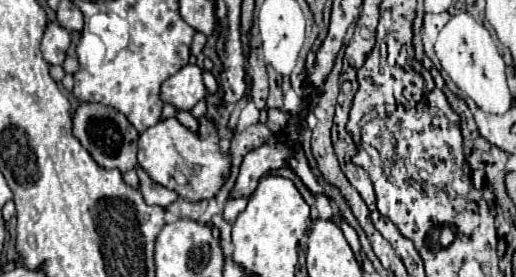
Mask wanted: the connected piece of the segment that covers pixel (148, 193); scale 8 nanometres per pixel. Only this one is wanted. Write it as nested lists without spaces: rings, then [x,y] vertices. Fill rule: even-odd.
[[[138,167],[136,171],[138,171],[138,177],[140,177],[140,193],[142,193],[142,197],[144,197],[144,201],[148,205],[166,207],[166,205],[170,205],[170,203],[174,203],[178,199],[178,195],[174,191],[154,183],[142,167]]]

